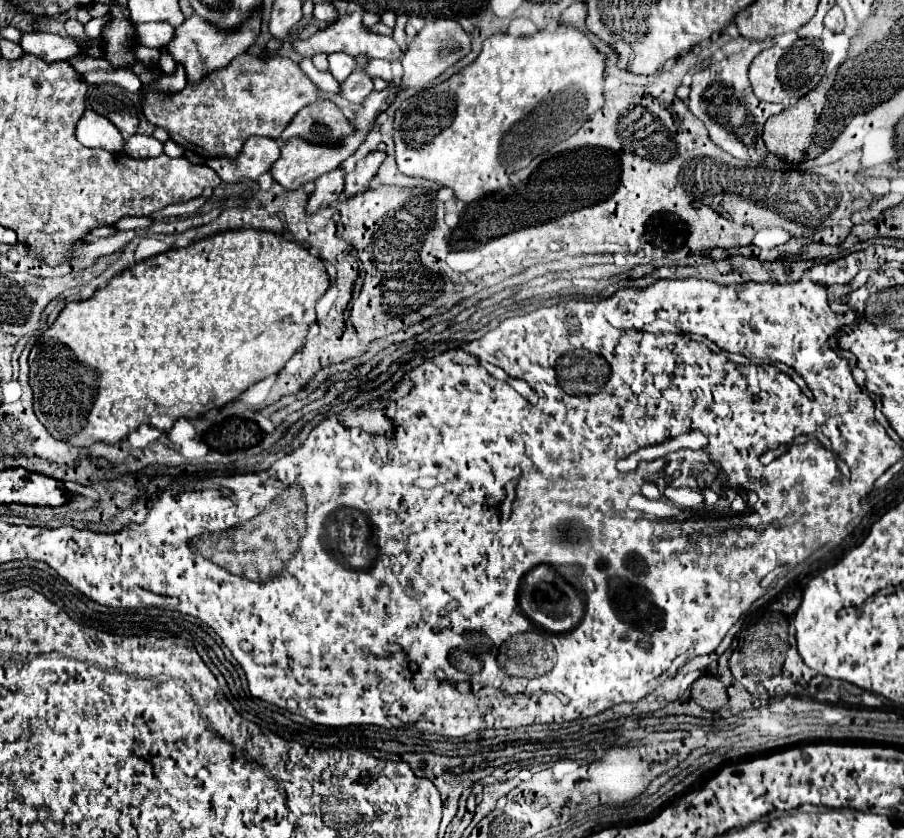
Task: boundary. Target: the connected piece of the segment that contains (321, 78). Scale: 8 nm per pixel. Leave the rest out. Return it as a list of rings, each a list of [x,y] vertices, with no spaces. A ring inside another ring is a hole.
[[[306,58],[300,66],[302,66],[304,74],[306,74],[306,76],[308,76],[320,90],[330,92],[330,94],[338,94],[338,90],[342,88],[342,82],[336,80],[330,72],[320,72],[320,70],[316,70],[316,66],[312,64],[310,58]]]

